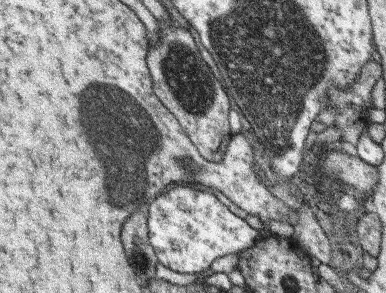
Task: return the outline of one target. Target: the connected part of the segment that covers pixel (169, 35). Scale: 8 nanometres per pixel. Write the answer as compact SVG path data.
M170 21L170 25L158 22L161 25L160 39L154 41L146 56L149 73L153 78L153 92L162 106L181 122L182 129L198 148L198 153L206 161L220 162L231 136L228 127L228 97L222 91L220 81L214 78L212 71L200 57L190 33L177 22Z

